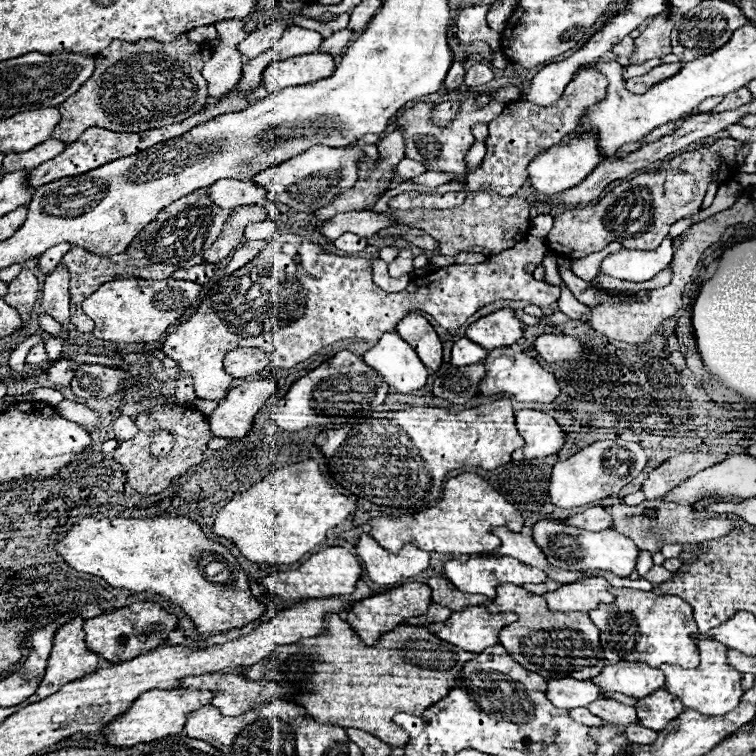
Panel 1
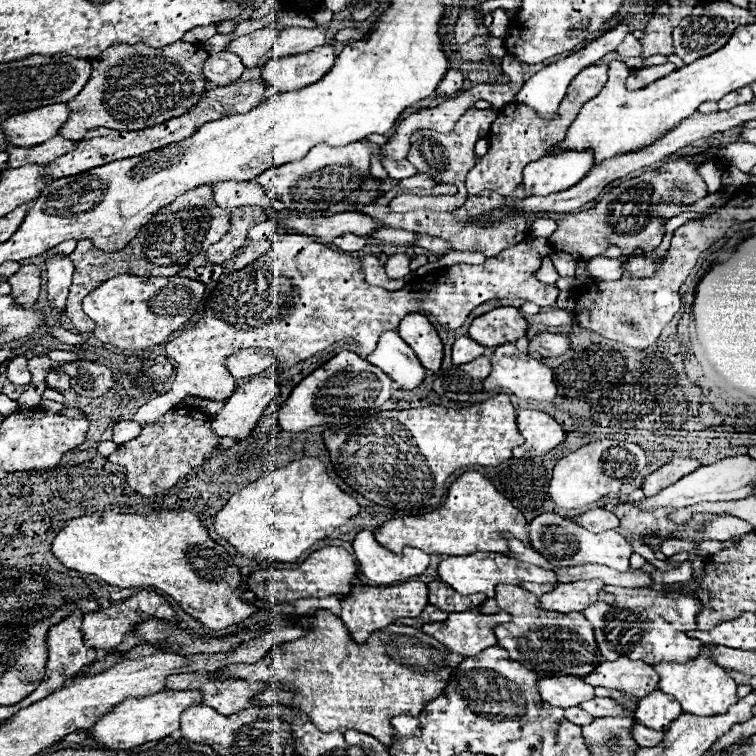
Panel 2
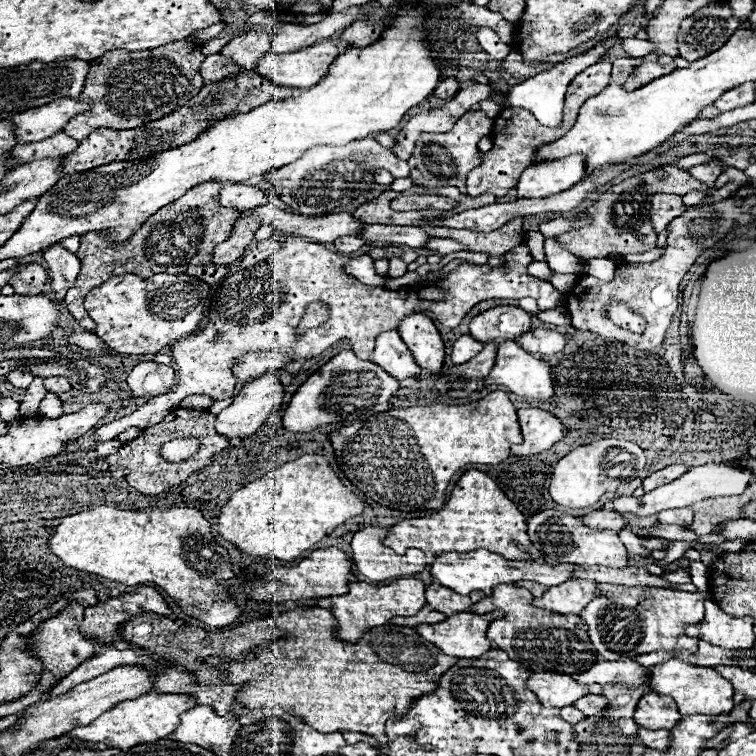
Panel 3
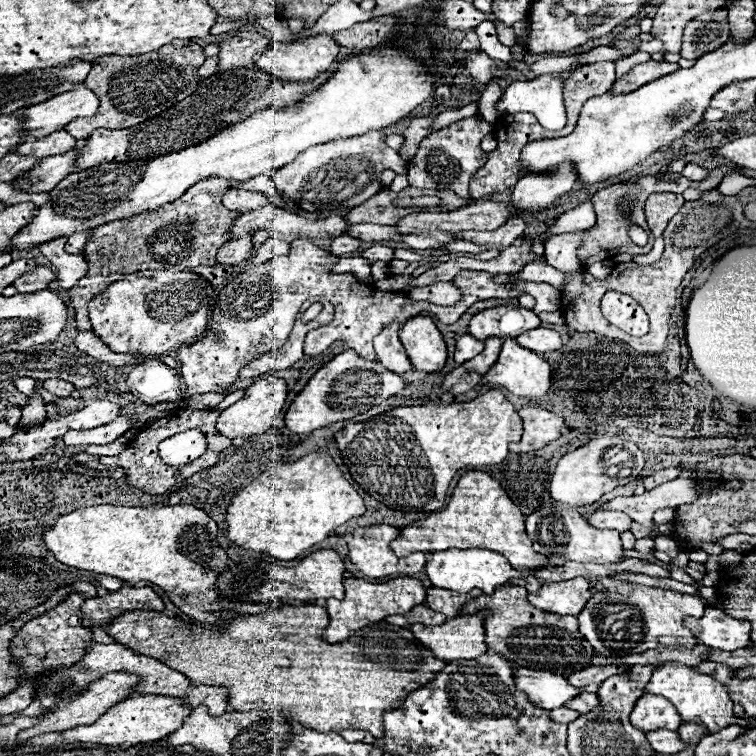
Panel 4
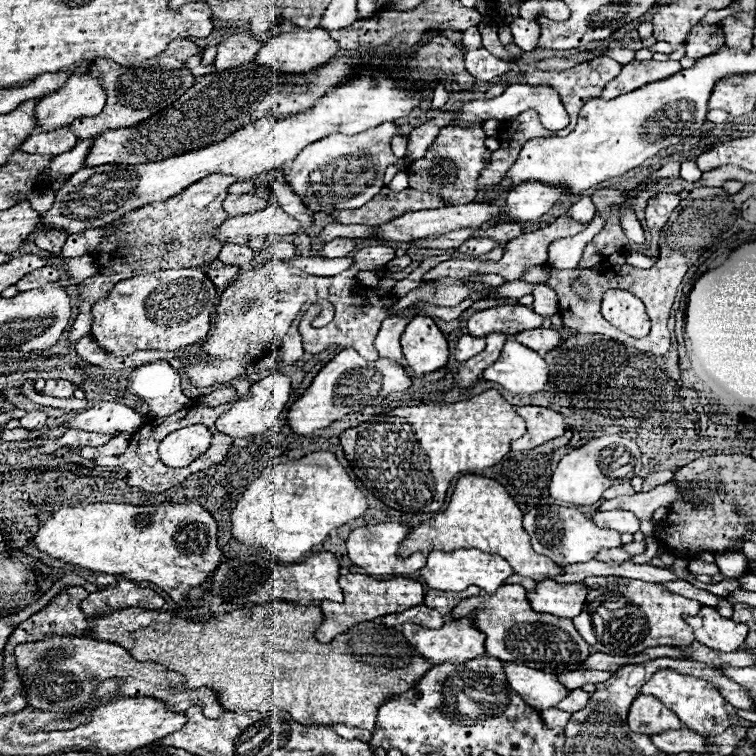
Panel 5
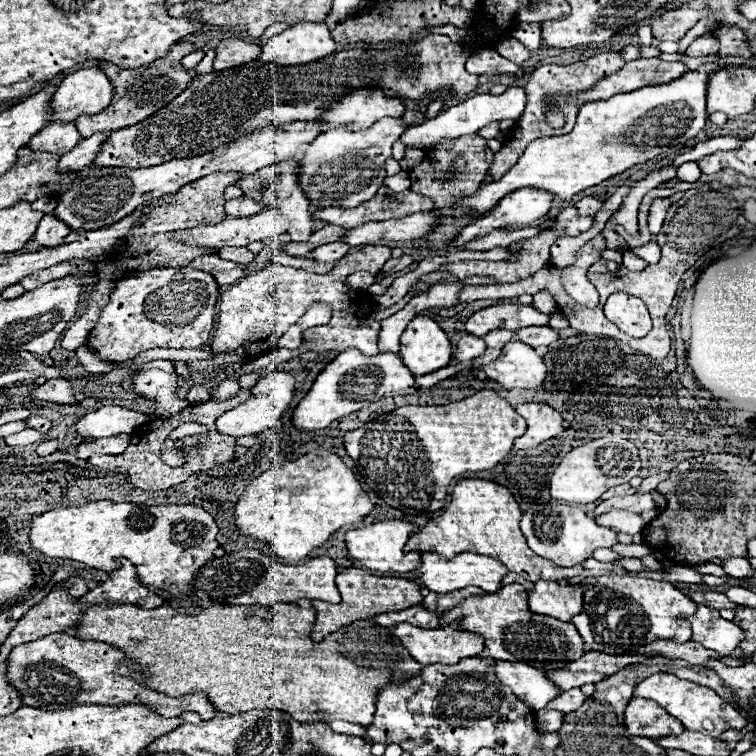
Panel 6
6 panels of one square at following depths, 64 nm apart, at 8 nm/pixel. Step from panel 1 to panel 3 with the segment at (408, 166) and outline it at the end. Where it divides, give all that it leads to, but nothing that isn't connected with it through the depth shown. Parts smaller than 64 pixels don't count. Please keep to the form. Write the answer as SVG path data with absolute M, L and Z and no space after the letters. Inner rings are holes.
M372 136L354 140L346 146L314 146L300 160L280 166L264 174L276 194L298 214L330 214L334 208L344 208L358 196L366 196L374 184L374 170L386 168L394 178L408 178L406 160L398 160L388 148L380 146Z

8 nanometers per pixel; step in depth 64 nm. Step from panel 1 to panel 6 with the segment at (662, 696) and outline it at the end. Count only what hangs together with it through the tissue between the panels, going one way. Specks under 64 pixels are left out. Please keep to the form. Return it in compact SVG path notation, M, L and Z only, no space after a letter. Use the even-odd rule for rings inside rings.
M632 698L628 702L624 722L632 736L646 736L652 740L684 732L684 726L680 726L676 718L672 718L664 708L646 698Z

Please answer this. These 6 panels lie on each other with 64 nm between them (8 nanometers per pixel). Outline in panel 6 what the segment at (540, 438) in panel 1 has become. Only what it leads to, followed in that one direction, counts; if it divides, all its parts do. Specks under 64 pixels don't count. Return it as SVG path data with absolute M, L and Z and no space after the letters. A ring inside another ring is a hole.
M532 402L520 404L520 406L516 406L516 412L528 422L526 434L514 440L516 450L534 448L534 446L538 446L550 438L556 438L564 432L562 416L546 404L532 404Z

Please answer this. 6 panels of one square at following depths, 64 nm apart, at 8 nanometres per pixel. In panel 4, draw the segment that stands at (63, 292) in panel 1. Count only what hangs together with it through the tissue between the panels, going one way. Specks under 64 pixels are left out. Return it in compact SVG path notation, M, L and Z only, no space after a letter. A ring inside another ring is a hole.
M64 236L56 238L54 242L46 242L40 246L40 252L52 262L56 272L56 288L58 290L70 290L76 286L76 282L86 274L88 264L86 260L76 254L68 254L64 250Z

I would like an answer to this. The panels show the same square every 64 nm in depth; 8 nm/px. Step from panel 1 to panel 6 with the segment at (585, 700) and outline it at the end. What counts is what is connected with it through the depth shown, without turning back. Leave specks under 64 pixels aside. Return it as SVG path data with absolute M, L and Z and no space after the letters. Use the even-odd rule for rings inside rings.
M496 662L496 676L534 710L546 708L550 700L562 694L562 690L556 688L542 670L524 662Z

